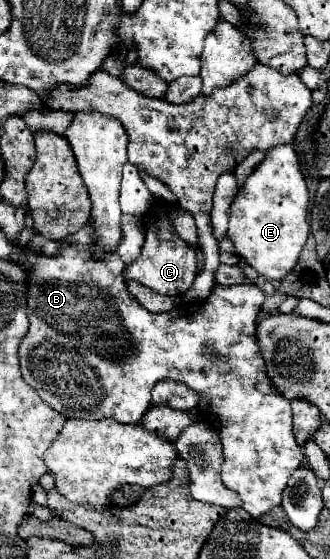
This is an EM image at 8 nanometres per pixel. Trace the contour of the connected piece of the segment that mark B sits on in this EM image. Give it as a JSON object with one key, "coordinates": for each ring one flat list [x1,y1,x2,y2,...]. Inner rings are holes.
{"coordinates":[[122,216,122,242,120,246,112,252,106,254,102,260,92,258,90,254,90,246,92,246,92,238,90,238,90,230,84,228,80,232,76,232,74,236,68,238,70,246,64,246,60,250,60,254,56,254,54,258,46,258,40,254,30,254,28,256,28,264,30,268,30,288,28,288,28,318,30,318,30,330,28,334,22,338,20,348,18,348,18,358,20,358,20,370,22,370,22,378,28,386,32,386,38,396,48,402,54,410,58,410,60,414,64,414,66,418,84,418,84,420,104,420,104,418,112,418,116,422,124,422,124,424,136,424,144,412,148,410,148,402,150,402,150,390,154,388,156,382,160,380,176,380,176,382,184,382,188,388,192,388,196,394,200,394,202,398,202,406,200,408,200,416,204,422,208,422,208,426,212,426,220,440,222,440,222,454,224,454,224,462,222,462,222,482,228,490,232,490,234,494,238,494,238,498,242,500,242,508,252,514,252,518,260,518,262,514,266,514,268,510,272,510,274,506,280,506,282,502,282,492,286,488,286,482,290,478,290,474,297,470,304,461,304,453,302,446,294,440,292,434,292,412,290,412,290,400,282,398,282,394,278,394,278,388,272,386,268,374,266,374,266,364,264,358,260,356,260,348,256,344,256,316,260,312,260,306,264,302,264,292,256,286,256,284,236,284,236,286,214,286,210,296,202,302,192,302,192,304,180,304,170,312,162,312,162,314,152,314,148,312,144,306,140,306,136,302,136,298,130,296,130,292,126,290,126,286,122,288,120,282,116,280,124,280,120,278,122,274,118,274,118,278,110,278,110,272,122,272,128,262,134,262,134,258,138,258,140,250,142,250,142,242,144,242,144,234,146,234,146,226,142,218,134,218,134,216]]}

